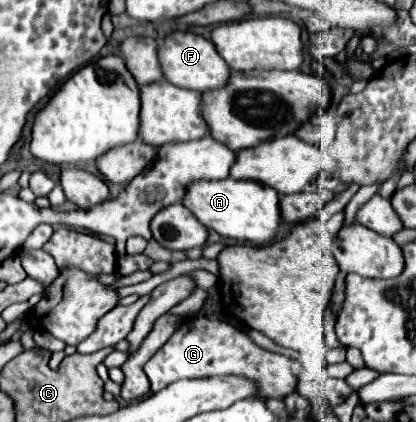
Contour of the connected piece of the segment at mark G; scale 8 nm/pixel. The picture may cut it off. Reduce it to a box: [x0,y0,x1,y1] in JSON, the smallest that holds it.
[145,317,301,399]

